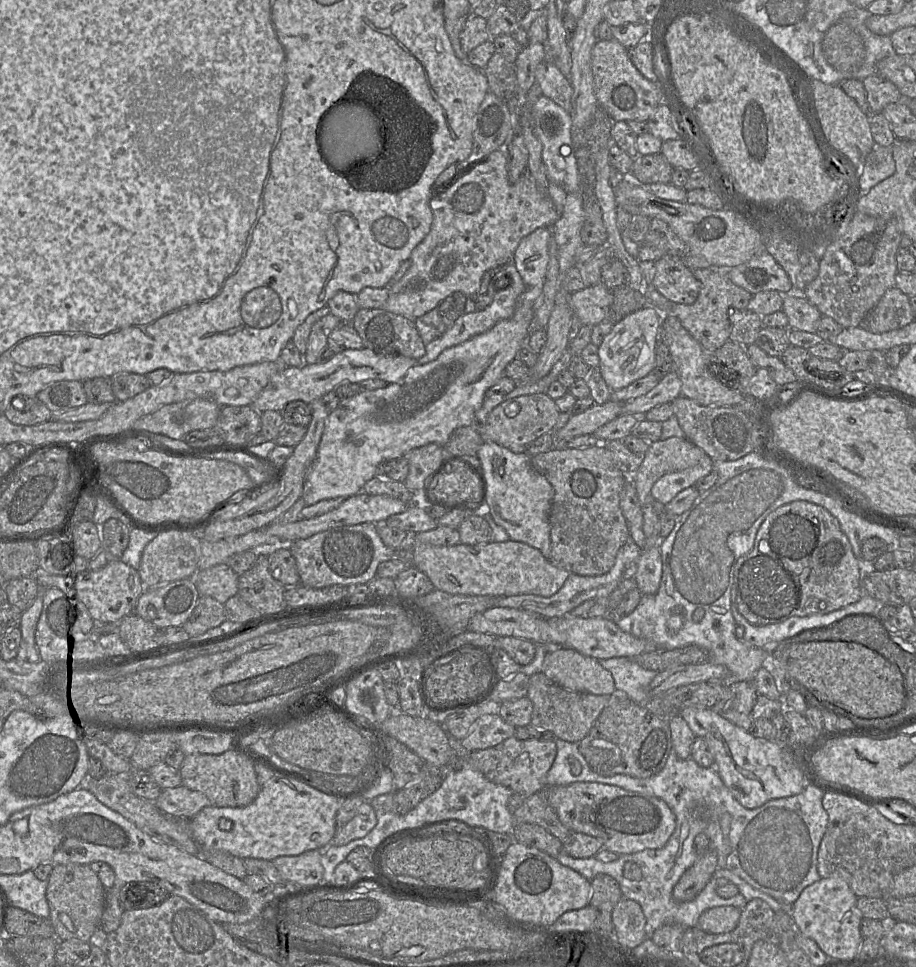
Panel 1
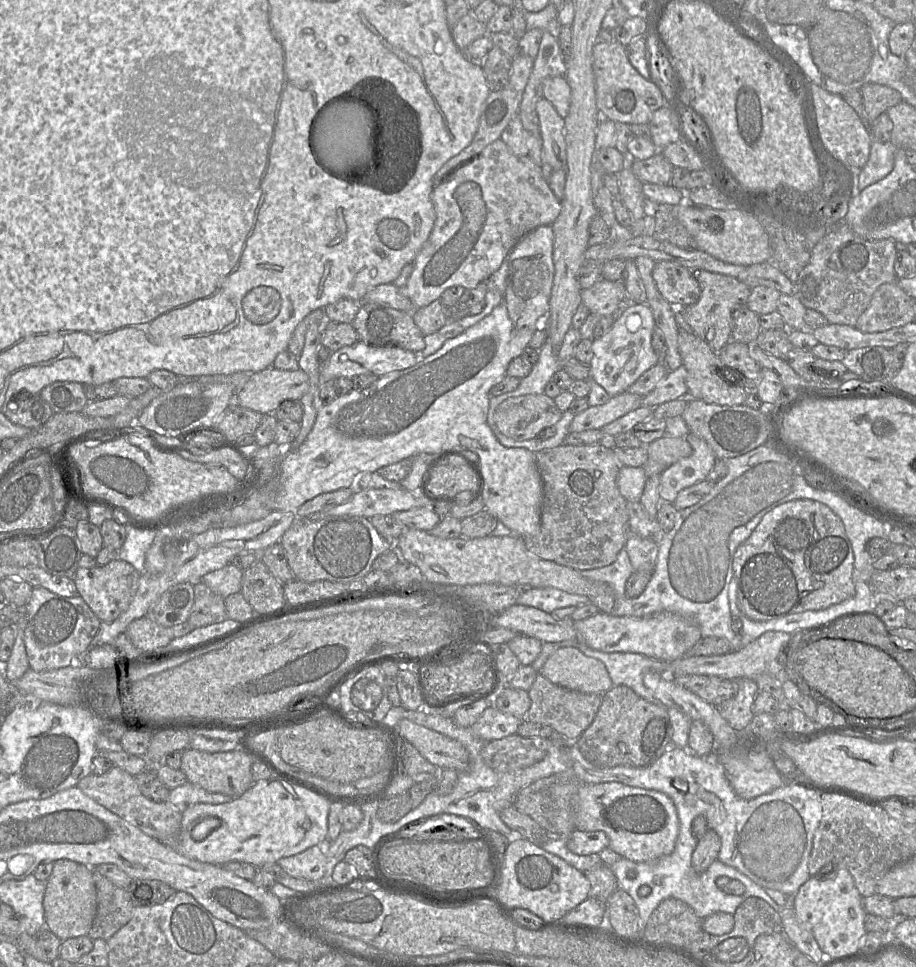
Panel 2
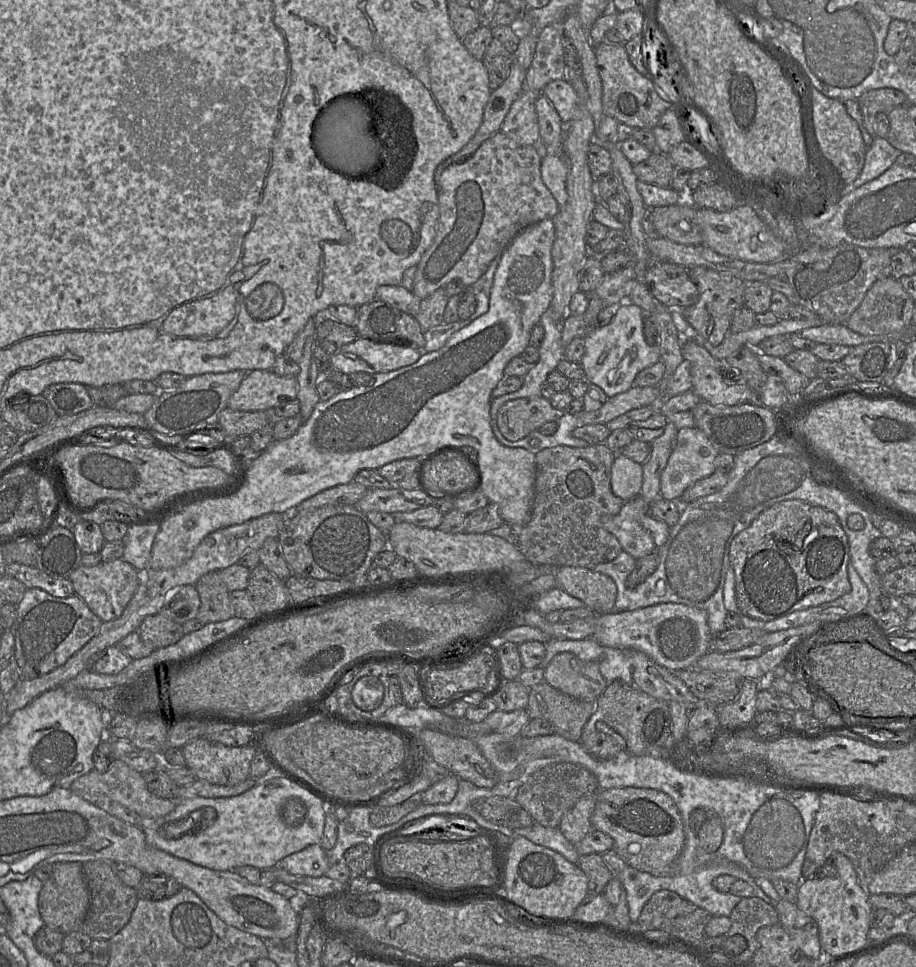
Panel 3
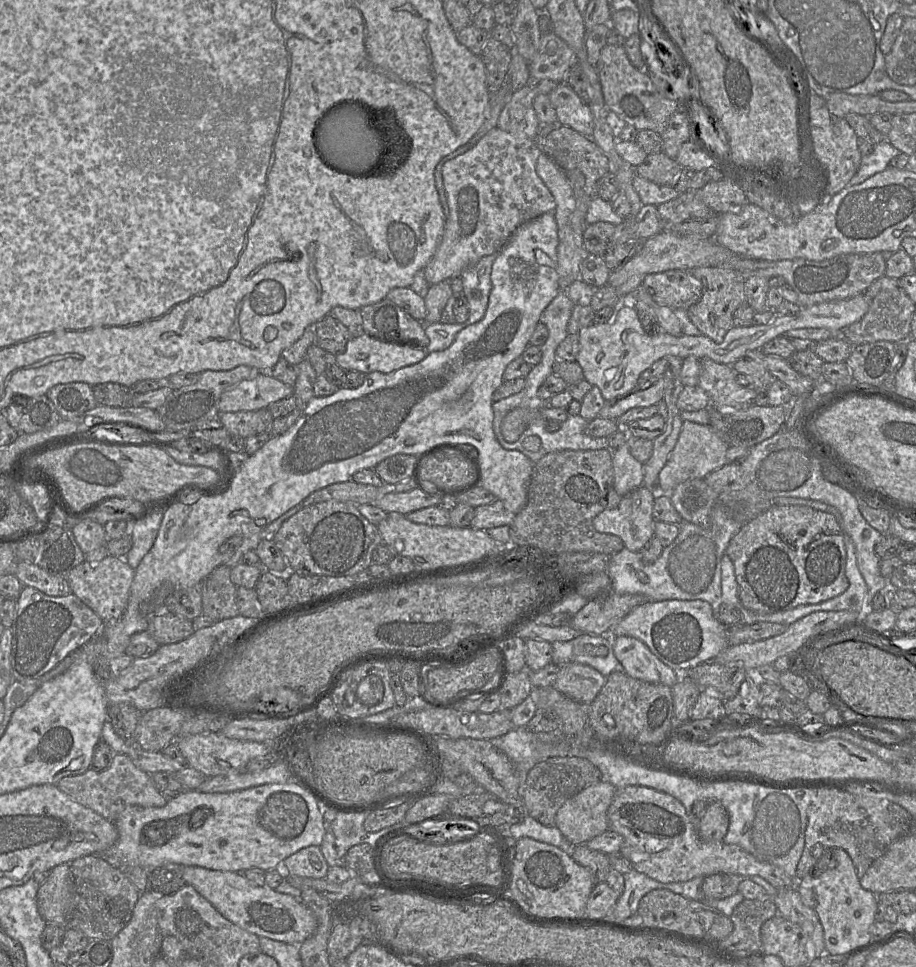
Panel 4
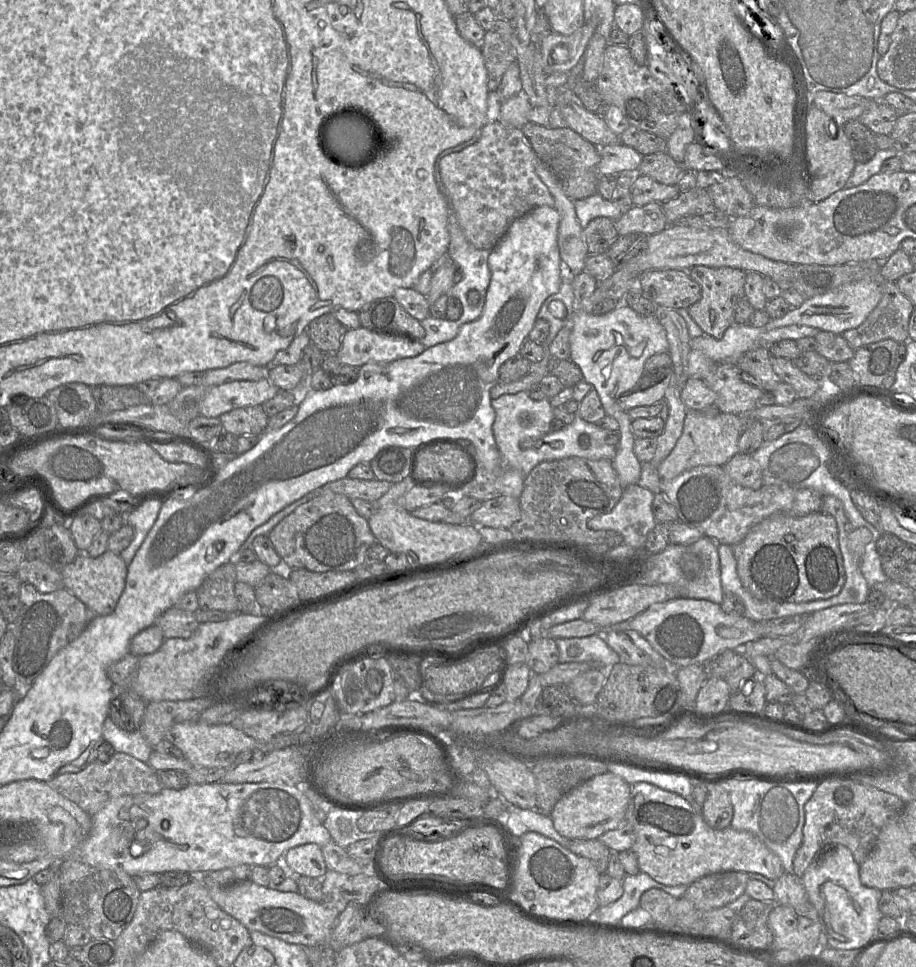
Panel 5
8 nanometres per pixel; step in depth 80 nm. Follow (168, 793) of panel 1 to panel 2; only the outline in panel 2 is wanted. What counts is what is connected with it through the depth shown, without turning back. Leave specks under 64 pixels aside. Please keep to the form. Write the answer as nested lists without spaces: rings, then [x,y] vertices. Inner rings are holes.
[[[190,782],[170,789],[167,801],[183,812],[188,806],[196,803],[220,804],[233,800],[238,797],[231,797],[221,793],[205,790],[199,785]]]

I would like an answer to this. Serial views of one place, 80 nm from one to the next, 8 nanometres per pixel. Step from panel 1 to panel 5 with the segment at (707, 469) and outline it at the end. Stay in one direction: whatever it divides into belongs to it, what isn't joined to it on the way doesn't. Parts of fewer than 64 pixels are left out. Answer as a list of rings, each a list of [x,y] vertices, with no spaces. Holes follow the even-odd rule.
[[[687,410],[680,438],[671,453],[657,467],[660,479],[662,481],[671,480],[683,472],[697,466],[724,466],[734,455],[738,453],[738,440],[742,432],[742,419],[736,414],[721,412],[714,417],[707,417],[701,411]]]

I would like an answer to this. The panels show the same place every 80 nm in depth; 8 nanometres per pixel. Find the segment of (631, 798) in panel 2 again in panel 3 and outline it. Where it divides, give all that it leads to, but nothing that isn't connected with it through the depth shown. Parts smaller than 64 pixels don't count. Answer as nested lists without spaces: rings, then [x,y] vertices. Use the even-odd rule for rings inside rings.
[[[635,787],[601,789],[591,824],[593,830],[604,832],[613,839],[613,849],[627,865],[656,877],[678,875],[677,858],[685,843],[685,832],[681,814],[666,793]]]

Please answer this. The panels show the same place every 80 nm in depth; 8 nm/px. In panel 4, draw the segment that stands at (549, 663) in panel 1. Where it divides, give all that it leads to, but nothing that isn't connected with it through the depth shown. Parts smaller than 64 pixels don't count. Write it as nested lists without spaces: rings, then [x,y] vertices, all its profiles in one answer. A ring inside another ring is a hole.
[[[567,663],[560,670],[553,687],[565,696],[591,704],[606,682],[606,677],[588,665]]]

